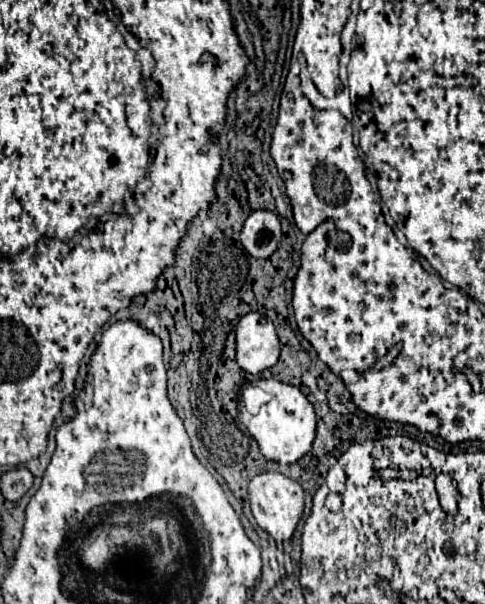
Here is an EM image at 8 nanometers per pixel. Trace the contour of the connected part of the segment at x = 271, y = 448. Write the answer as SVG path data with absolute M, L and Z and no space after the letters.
M258 380L258 386L268 392L272 398L268 404L264 404L256 414L250 414L246 406L240 402L240 420L248 428L248 432L254 436L254 440L260 446L260 452L266 460L278 462L278 464L294 464L300 460L306 452L310 452L314 434L316 434L316 414L312 404L306 400L306 396L292 384L284 384L280 380Z

